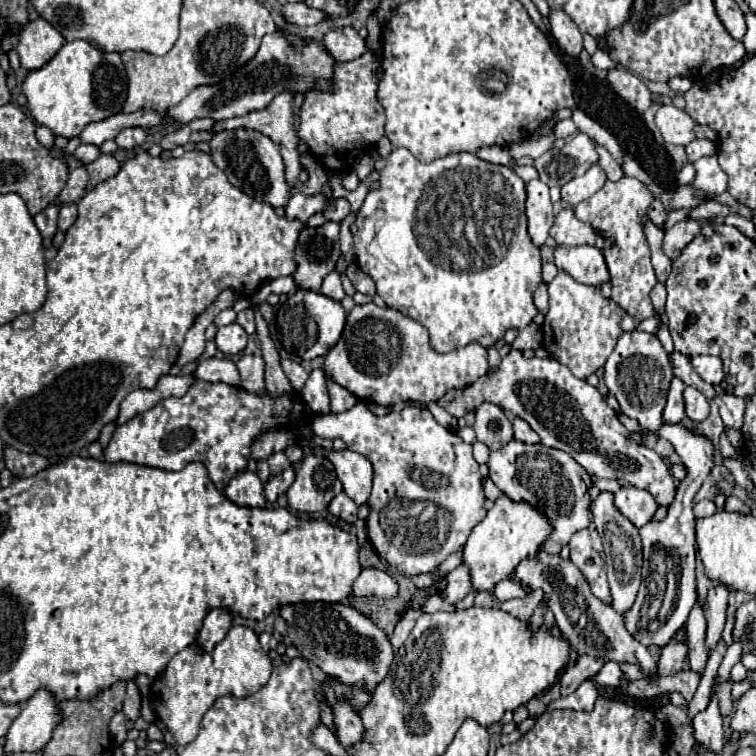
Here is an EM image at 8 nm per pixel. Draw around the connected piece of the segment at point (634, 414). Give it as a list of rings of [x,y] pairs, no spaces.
[[[642,330],[624,332],[614,352],[608,356],[604,364],[604,382],[610,394],[616,396],[620,410],[628,418],[638,420],[644,432],[654,432],[656,428],[660,428],[662,410],[666,404],[666,394],[668,394],[672,378],[674,378],[672,366],[660,340],[654,334],[646,334]]]

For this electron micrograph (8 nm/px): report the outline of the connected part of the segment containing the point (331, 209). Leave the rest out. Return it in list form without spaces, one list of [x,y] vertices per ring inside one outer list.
[[[338,198],[338,200],[334,200],[334,202],[328,206],[328,210],[324,212],[324,218],[326,218],[326,220],[334,220],[334,222],[342,222],[348,214],[350,214],[350,204],[348,204],[348,200],[346,200],[346,198]]]

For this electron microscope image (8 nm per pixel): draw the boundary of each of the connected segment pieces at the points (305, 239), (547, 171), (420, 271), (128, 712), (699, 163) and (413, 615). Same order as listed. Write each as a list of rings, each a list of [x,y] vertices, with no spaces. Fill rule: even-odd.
[[[326,222],[320,228],[304,228],[296,246],[296,272],[292,274],[300,288],[320,290],[320,284],[328,272],[334,270],[340,258],[338,244],[340,224]]]
[[[574,134],[568,138],[562,150],[548,150],[534,160],[534,168],[540,180],[548,186],[564,186],[574,176],[584,174],[590,166],[598,162],[594,142],[586,134]]]
[[[398,148],[390,154],[390,158],[386,160],[384,170],[380,172],[380,188],[370,190],[362,208],[356,214],[356,228],[358,232],[354,234],[354,250],[356,250],[356,264],[360,266],[362,272],[366,272],[378,290],[378,296],[384,298],[384,302],[394,308],[400,310],[404,316],[416,320],[418,324],[422,324],[428,334],[430,334],[430,346],[432,350],[444,354],[444,352],[452,352],[458,350],[466,344],[482,344],[482,346],[492,346],[496,340],[500,340],[504,336],[506,330],[514,328],[514,330],[522,330],[526,328],[532,318],[538,314],[534,302],[532,302],[532,294],[536,290],[536,286],[542,282],[540,278],[540,250],[532,244],[528,232],[526,232],[526,214],[524,214],[524,202],[526,202],[526,192],[524,192],[524,180],[518,178],[508,166],[496,166],[490,162],[480,160],[476,154],[448,154],[444,158],[436,158],[432,162],[420,162],[418,158],[414,158],[406,148]],[[376,228],[390,228],[390,252],[388,248],[384,248],[384,256],[376,258],[368,252],[370,242],[376,240]]]
[[[134,680],[128,682],[128,692],[126,692],[126,698],[124,698],[122,712],[130,722],[134,722],[140,716],[140,690],[136,688]]]
[[[704,156],[704,158],[696,160],[694,168],[696,168],[694,186],[704,190],[708,194],[708,198],[714,198],[728,188],[726,174],[722,172],[716,156]]]
[[[408,608],[408,610],[406,610],[406,614],[402,616],[402,620],[398,622],[398,626],[396,626],[394,634],[392,634],[392,644],[394,644],[396,650],[406,642],[408,634],[410,634],[410,630],[414,628],[414,624],[416,624],[416,620],[418,620],[420,614],[422,614],[422,610],[414,610],[414,608]]]

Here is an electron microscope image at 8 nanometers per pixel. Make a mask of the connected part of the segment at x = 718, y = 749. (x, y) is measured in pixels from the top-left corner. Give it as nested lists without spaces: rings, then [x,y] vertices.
[[[716,698],[710,700],[710,706],[704,712],[698,712],[692,720],[694,728],[694,738],[700,746],[704,746],[710,752],[722,754],[724,748],[724,726],[722,726],[722,716],[718,712],[718,702]]]

